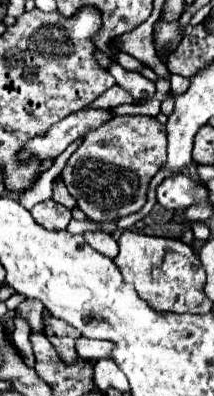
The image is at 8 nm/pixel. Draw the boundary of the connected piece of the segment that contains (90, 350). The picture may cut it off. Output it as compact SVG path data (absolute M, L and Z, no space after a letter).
M79 337L75 347L77 347L79 357L87 361L99 361L103 357L109 357L111 349L115 349L111 341L97 341L97 339L87 339L87 337Z

